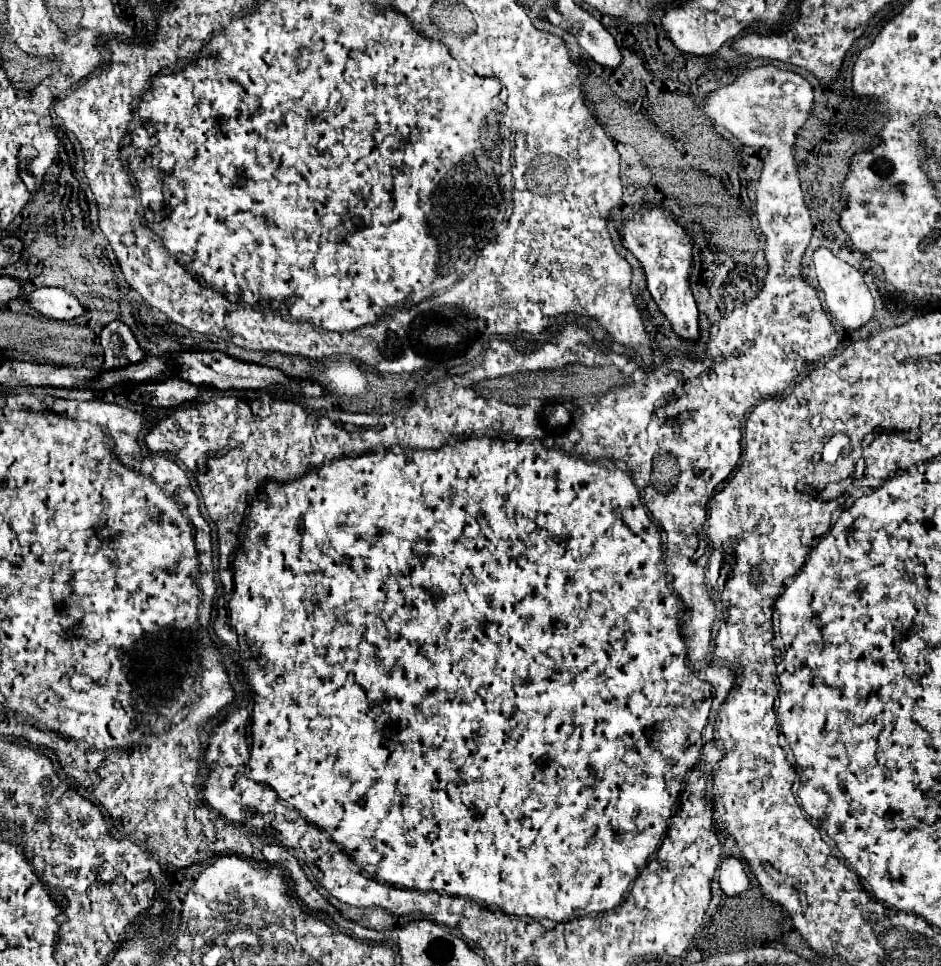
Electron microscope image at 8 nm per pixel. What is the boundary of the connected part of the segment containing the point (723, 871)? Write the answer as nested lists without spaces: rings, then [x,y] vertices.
[[[724,858],[718,868],[718,878],[720,878],[720,888],[726,896],[738,896],[748,890],[750,878],[746,874],[746,864],[744,860],[738,858]]]

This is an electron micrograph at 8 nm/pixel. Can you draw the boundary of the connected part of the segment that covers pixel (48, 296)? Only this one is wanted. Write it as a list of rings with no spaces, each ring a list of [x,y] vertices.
[[[38,288],[24,296],[24,300],[30,304],[30,308],[50,320],[72,320],[86,314],[78,298],[66,294],[62,288]]]

